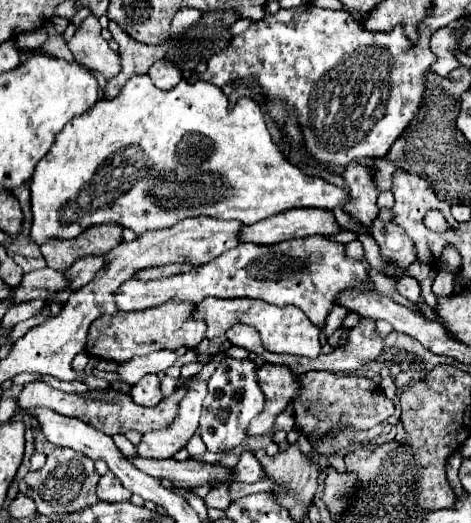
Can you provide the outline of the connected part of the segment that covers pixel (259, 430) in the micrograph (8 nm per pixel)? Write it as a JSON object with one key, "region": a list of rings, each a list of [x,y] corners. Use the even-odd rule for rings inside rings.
{"region":[[[262,364],[256,370],[256,378],[260,382],[260,388],[264,390],[264,410],[260,412],[260,418],[254,418],[250,422],[248,434],[268,434],[274,426],[274,418],[286,408],[286,404],[296,396],[300,390],[296,376],[286,366],[276,364]]]}

